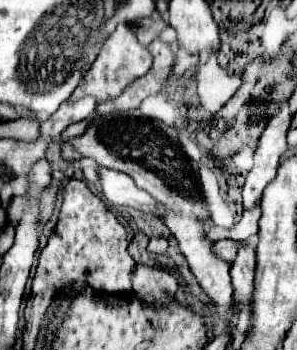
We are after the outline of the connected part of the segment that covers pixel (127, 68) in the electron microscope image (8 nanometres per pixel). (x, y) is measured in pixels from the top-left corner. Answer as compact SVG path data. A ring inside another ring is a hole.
M131 23L119 25L119 29L115 29L115 33L111 33L111 37L103 43L103 49L99 51L99 57L95 59L91 69L83 75L83 79L79 81L79 85L77 85L77 89L71 97L77 99L81 95L95 95L99 101L113 99L123 91L123 87L127 83L131 83L133 79L145 75L151 69L151 63L153 63L153 57L151 57L149 49L143 47L137 41L133 25Z

